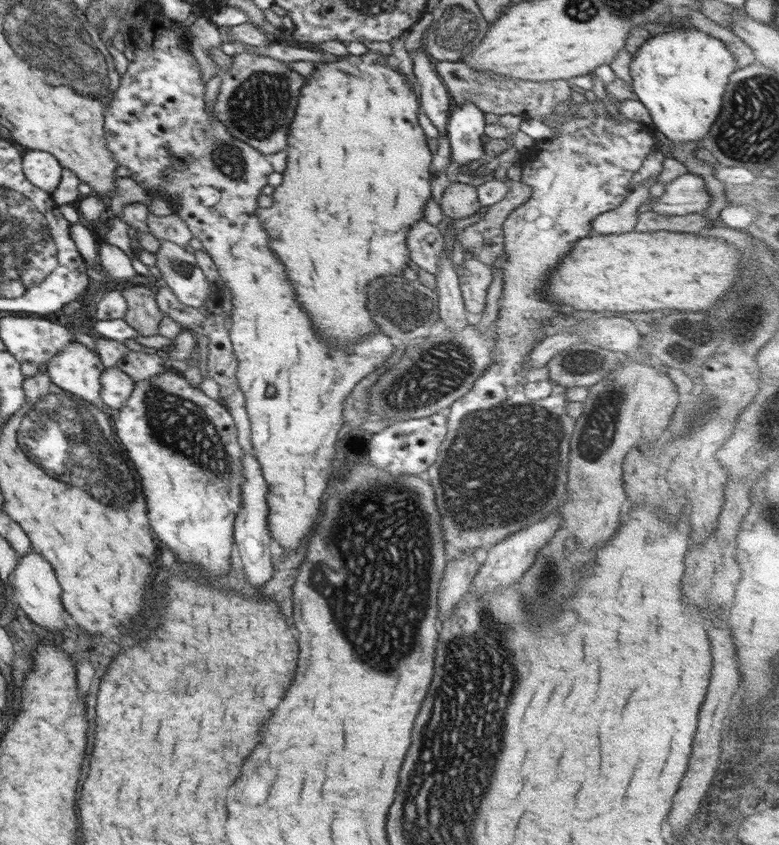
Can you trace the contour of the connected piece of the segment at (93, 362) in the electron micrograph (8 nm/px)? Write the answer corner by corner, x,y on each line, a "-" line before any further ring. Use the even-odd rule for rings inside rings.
74,341
52,358
47,367
47,373
55,385
84,399
87,404
104,410
100,375
105,368
96,351

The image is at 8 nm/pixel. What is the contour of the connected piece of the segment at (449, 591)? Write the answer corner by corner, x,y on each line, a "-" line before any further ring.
474,551
462,553
459,557
447,561
438,594
439,618
442,622
452,614
455,606
462,602
462,596
466,595
466,590
472,584
481,565
475,559

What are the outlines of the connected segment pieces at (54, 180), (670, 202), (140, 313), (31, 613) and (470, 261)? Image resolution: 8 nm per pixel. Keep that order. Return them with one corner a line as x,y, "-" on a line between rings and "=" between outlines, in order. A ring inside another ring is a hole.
29,150
22,159
25,177
38,188
53,193
62,174
62,165
49,152
=
686,173
665,184
662,196
648,198
652,212
668,216
703,213
709,206
710,195
704,179
695,173
=
132,286
120,290
126,300
127,311
123,318
143,336
154,336
161,332
163,312
156,303
156,286
=
33,548
30,549
24,556
18,556
17,565
9,579
13,587
14,601
18,608
27,614
29,621
34,621
50,632
60,632
67,628
71,621
62,604
62,588
48,559
38,554
=
468,254
456,271
465,309
472,314
483,314
486,292
492,282
491,266
484,264
476,255

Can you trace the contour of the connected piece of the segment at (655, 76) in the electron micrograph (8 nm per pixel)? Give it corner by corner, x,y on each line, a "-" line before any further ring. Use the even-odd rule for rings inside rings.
690,24
650,35
631,58
629,73
631,88
648,108
658,136
665,142
700,143
720,114
729,76
736,69
736,59
720,39

